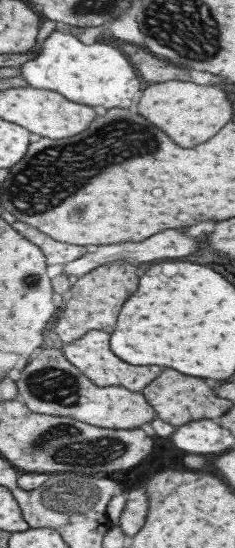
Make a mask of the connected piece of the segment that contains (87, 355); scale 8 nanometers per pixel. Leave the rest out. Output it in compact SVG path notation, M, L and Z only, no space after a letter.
M90 329L83 336L75 341L64 344L61 351L65 359L85 375L96 387L109 387L111 385L121 385L131 391L141 391L153 377L157 377L159 367L157 365L125 365L119 361L109 349L110 334L98 329Z

